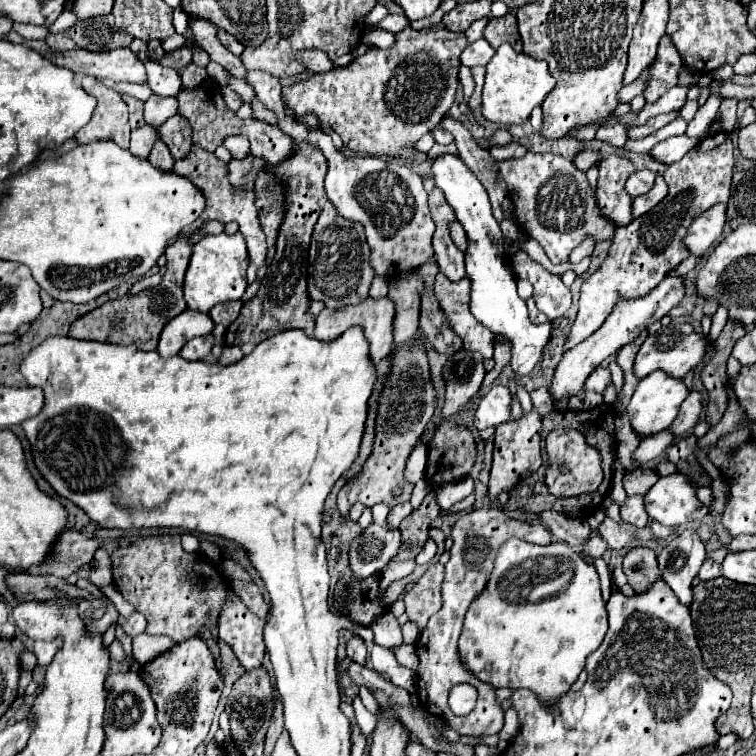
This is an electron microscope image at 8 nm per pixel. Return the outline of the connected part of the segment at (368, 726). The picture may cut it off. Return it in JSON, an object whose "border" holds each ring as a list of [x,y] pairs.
{"border":[[[355,696],[355,700],[353,700],[353,708],[355,708],[355,722],[357,722],[357,726],[363,730],[363,736],[369,736],[375,728],[376,715],[365,708],[359,696]]]}

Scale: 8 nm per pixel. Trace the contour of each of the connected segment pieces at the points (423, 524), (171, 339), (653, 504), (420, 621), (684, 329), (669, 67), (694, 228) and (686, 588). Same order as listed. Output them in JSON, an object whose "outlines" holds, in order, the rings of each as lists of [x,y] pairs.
{"outlines":[[[[429,492],[429,496],[423,500],[421,508],[413,510],[399,526],[401,532],[401,548],[393,560],[409,560],[419,554],[419,550],[427,542],[427,532],[431,528],[431,522],[439,516],[439,506],[435,502],[435,494]]],[[[185,310],[179,316],[175,316],[163,328],[157,352],[163,354],[163,358],[177,356],[187,340],[211,334],[213,326],[215,324],[211,322],[209,314],[199,314],[199,312],[193,312],[193,310]]],[[[679,472],[663,476],[651,486],[645,494],[645,510],[651,520],[663,526],[701,522],[709,514],[709,508],[695,498],[695,486]]],[[[431,564],[419,582],[415,582],[409,590],[405,590],[405,608],[409,620],[413,620],[419,630],[425,628],[431,614],[435,614],[441,606],[441,582],[443,582],[443,566]]],[[[669,324],[669,326],[661,328],[657,334],[647,336],[641,350],[637,352],[637,358],[633,364],[633,374],[637,380],[641,380],[655,370],[663,370],[665,374],[669,374],[673,378],[683,378],[689,370],[693,370],[701,362],[705,350],[709,350],[709,348],[711,348],[711,344],[709,344],[707,336],[697,334],[691,328],[691,324]]],[[[661,44],[657,50],[657,58],[651,66],[651,74],[645,86],[645,100],[655,102],[661,98],[661,94],[675,86],[679,70],[683,68],[683,62],[679,58],[679,52],[671,44]]],[[[713,206],[711,210],[703,212],[691,226],[683,238],[683,246],[689,250],[691,256],[703,256],[711,244],[721,236],[725,224],[725,206]]],[[[695,530],[679,532],[657,556],[663,580],[683,606],[689,606],[693,600],[691,586],[706,558],[705,544]]]]}

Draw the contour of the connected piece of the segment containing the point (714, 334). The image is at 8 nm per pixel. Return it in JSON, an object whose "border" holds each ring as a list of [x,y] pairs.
{"border":[[[719,306],[716,313],[712,317],[712,325],[708,335],[708,338],[712,343],[715,342],[715,340],[722,332],[724,326],[726,325],[727,320],[728,310],[723,306]]]}

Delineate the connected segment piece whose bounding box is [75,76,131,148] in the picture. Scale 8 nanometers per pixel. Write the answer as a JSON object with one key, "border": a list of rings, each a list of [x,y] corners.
{"border":[[[85,76],[83,90],[97,98],[97,110],[91,122],[75,134],[77,144],[89,144],[95,140],[113,140],[123,148],[129,148],[129,122],[127,122],[127,104],[121,100],[121,94],[103,86],[101,80]]]}

